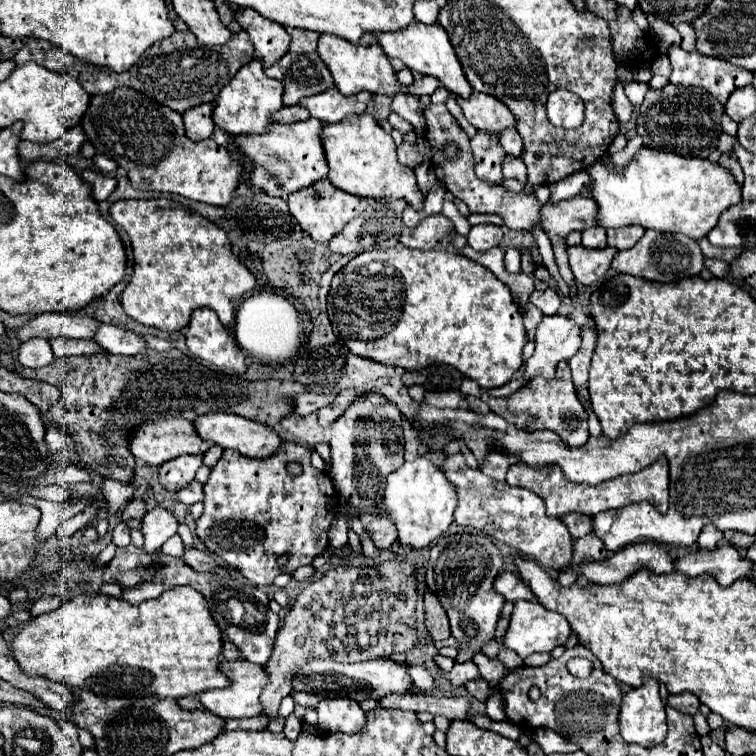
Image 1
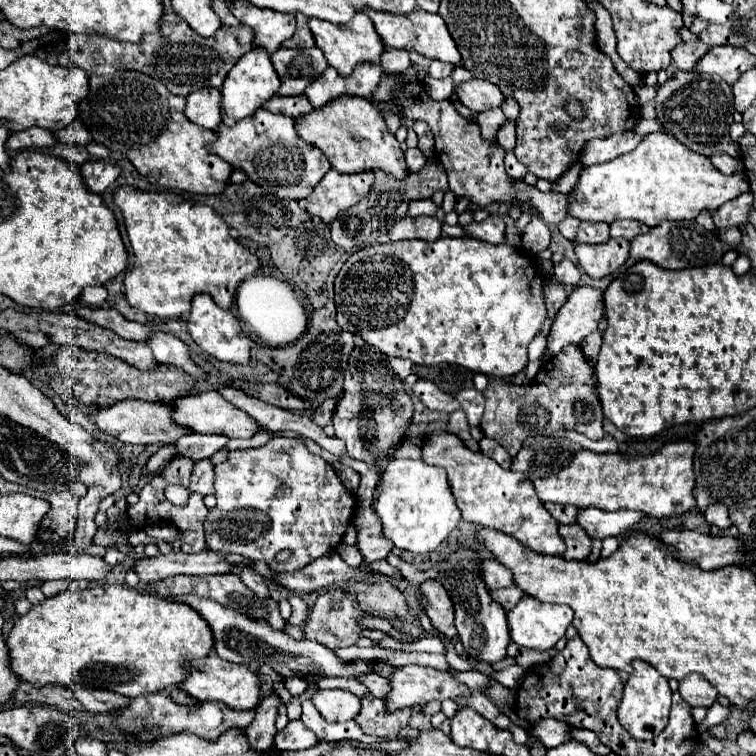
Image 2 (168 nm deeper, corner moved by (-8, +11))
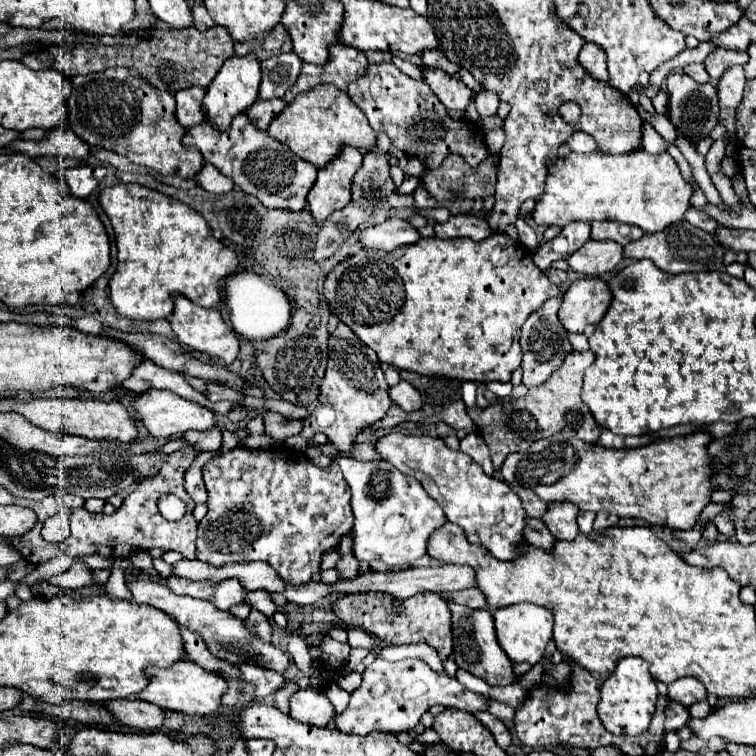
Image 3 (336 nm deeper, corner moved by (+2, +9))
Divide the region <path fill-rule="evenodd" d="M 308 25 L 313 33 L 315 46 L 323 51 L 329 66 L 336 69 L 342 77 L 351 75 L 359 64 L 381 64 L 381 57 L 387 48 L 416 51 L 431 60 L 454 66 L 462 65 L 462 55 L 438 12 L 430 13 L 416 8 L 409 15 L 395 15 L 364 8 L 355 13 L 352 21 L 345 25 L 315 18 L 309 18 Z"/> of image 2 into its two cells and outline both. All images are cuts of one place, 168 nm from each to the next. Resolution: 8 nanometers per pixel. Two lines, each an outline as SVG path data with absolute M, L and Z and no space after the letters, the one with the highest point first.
M364 8L363 13L371 18L372 24L380 34L381 41L387 48L404 49L407 51L416 51L420 55L431 59L448 63L449 65L461 66L462 55L452 40L448 27L444 19L438 12L430 13L423 9L416 8L409 15L395 15L376 11L372 8Z
M360 11L354 14L352 21L345 25L332 24L330 21L309 18L308 25L313 33L315 46L320 48L329 66L336 69L342 77L348 77L359 64L381 64L381 57L387 46L372 24L371 18Z

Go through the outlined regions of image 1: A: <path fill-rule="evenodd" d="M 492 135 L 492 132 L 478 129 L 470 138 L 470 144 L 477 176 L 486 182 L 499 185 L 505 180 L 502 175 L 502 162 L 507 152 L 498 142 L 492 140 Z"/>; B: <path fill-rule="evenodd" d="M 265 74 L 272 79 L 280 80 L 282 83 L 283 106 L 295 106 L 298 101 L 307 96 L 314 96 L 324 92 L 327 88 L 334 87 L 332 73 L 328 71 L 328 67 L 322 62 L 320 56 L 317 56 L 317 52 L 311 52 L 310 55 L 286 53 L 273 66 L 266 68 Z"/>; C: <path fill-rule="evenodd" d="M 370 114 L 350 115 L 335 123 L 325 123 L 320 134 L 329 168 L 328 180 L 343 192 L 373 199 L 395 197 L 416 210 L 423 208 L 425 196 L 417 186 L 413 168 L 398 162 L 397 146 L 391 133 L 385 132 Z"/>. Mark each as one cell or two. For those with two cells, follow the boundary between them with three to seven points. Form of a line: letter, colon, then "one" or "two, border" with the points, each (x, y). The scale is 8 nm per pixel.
A: one
B: one
C: one

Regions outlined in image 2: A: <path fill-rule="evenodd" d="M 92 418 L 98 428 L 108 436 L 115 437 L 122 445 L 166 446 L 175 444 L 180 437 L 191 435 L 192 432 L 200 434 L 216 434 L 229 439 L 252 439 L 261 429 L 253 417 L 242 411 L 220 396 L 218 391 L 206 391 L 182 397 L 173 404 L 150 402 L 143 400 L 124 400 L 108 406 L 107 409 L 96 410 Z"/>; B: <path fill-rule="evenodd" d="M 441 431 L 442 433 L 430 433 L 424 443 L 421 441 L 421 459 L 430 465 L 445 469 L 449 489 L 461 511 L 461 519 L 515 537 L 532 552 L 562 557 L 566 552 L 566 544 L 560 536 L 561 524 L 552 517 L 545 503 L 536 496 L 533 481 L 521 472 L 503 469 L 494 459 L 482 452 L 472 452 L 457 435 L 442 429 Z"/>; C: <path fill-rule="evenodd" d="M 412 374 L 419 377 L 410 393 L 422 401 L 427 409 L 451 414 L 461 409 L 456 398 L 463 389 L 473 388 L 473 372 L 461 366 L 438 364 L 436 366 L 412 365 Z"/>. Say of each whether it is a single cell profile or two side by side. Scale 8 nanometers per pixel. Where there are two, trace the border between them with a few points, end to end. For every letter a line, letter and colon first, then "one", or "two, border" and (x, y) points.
A: two, border (173, 404), (171, 417), (177, 423), (193, 431)
B: one
C: two, border (419, 378), (429, 378), (442, 390), (455, 397)

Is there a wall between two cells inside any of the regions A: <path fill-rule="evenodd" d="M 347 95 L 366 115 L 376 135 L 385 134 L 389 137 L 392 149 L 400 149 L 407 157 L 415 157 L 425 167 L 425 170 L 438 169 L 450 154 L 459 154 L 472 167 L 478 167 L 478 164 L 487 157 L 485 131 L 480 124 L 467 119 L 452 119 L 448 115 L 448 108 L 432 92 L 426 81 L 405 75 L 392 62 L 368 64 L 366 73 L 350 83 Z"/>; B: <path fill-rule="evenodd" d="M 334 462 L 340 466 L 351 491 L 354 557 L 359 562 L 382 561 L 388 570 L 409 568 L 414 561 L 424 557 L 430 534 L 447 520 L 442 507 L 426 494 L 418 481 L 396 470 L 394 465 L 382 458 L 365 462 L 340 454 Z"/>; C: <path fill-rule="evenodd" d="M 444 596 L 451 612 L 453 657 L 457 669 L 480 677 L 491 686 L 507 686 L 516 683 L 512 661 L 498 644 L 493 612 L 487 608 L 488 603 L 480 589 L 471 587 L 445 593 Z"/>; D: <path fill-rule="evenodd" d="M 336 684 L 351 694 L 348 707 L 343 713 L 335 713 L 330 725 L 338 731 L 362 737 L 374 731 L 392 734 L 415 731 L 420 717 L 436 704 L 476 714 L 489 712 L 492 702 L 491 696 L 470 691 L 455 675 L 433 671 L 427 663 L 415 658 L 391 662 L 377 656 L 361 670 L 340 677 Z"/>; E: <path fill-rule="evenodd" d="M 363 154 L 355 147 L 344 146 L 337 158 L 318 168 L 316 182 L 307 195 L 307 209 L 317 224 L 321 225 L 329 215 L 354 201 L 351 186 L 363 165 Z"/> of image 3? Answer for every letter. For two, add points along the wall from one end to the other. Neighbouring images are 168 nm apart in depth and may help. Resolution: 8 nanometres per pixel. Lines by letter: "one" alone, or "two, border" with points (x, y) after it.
A: one
B: one
C: two, border (448, 602), (453, 601), (477, 609), (486, 608)
D: two, border (361, 670), (361, 683), (351, 694)
E: one

